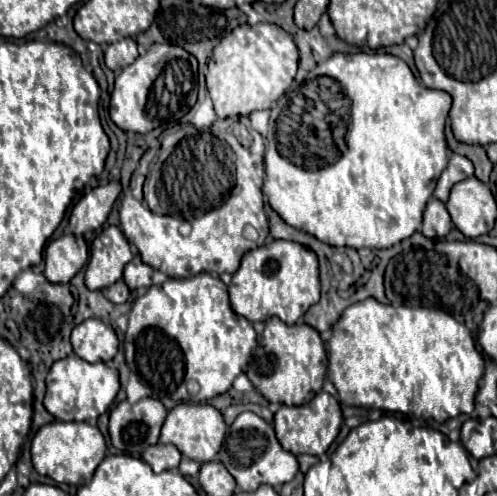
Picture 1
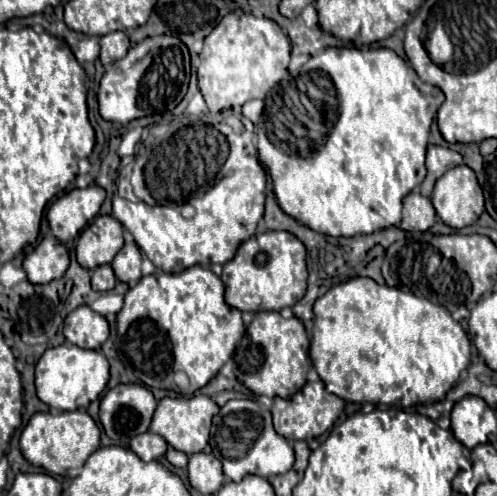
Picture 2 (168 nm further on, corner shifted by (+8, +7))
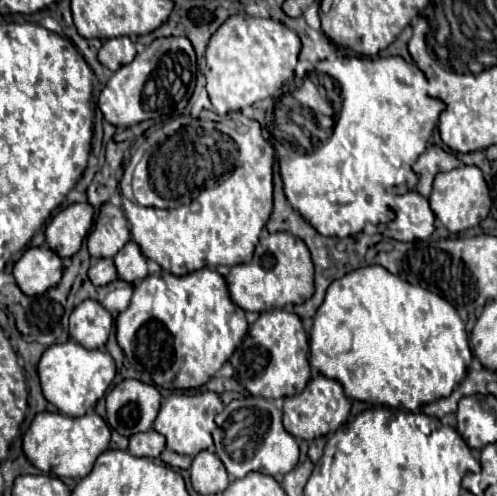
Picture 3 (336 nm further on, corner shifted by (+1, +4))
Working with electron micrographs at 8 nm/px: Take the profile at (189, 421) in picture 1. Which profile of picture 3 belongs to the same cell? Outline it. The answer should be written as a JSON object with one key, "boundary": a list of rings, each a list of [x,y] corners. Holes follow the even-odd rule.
{"boundary":[[[203,391],[203,393],[193,393],[193,395],[169,395],[159,409],[159,415],[153,423],[153,429],[161,433],[167,439],[167,447],[175,453],[195,457],[199,451],[209,449],[213,445],[211,431],[215,429],[215,415],[223,411],[223,402],[220,396],[213,391]]]}

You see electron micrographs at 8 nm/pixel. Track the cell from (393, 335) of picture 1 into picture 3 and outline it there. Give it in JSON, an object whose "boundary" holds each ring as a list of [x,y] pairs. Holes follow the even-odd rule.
{"boundary":[[[381,265],[355,269],[329,285],[325,301],[313,319],[309,347],[311,367],[315,367],[325,377],[337,379],[343,385],[347,397],[387,407],[399,405],[413,413],[421,411],[421,407],[431,401],[447,397],[455,385],[461,383],[473,359],[465,323],[461,321],[455,307],[429,289],[403,281]]]}

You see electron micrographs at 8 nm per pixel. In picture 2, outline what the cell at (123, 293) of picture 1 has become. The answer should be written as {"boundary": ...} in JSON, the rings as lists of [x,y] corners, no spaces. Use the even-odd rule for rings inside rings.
{"boundary":[[[104,264],[104,266],[98,266],[90,272],[92,276],[92,288],[94,290],[100,290],[100,292],[108,292],[116,286],[116,276],[114,276],[114,270],[110,268],[110,264]]]}

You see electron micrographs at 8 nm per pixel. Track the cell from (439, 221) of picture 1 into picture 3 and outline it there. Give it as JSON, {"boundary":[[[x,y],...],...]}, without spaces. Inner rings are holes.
{"boundary":[[[417,191],[399,195],[391,205],[395,219],[387,223],[385,237],[397,241],[415,241],[427,239],[435,229],[435,215],[429,207],[429,201]]]}

